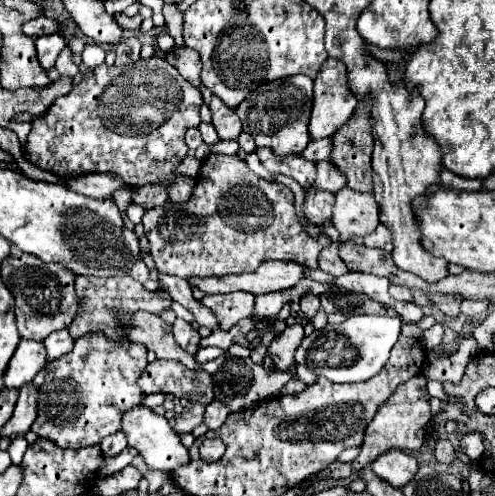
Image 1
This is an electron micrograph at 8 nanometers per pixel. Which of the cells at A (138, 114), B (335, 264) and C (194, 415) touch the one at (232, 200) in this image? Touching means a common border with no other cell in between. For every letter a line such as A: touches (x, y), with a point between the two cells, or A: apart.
A: touches (188, 199)
B: touches (318, 255)
C: apart

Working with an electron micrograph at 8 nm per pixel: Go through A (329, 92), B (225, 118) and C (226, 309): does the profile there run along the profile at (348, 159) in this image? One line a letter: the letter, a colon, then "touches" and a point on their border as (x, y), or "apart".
A: touches (347, 120)
B: apart
C: apart

